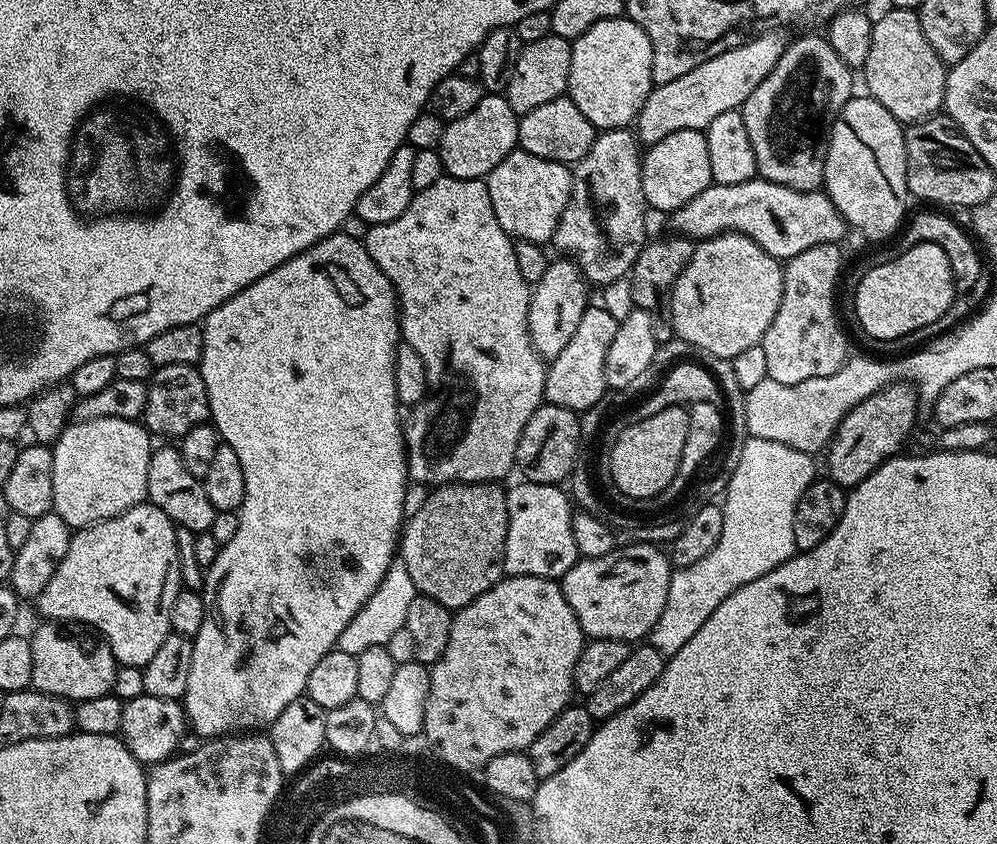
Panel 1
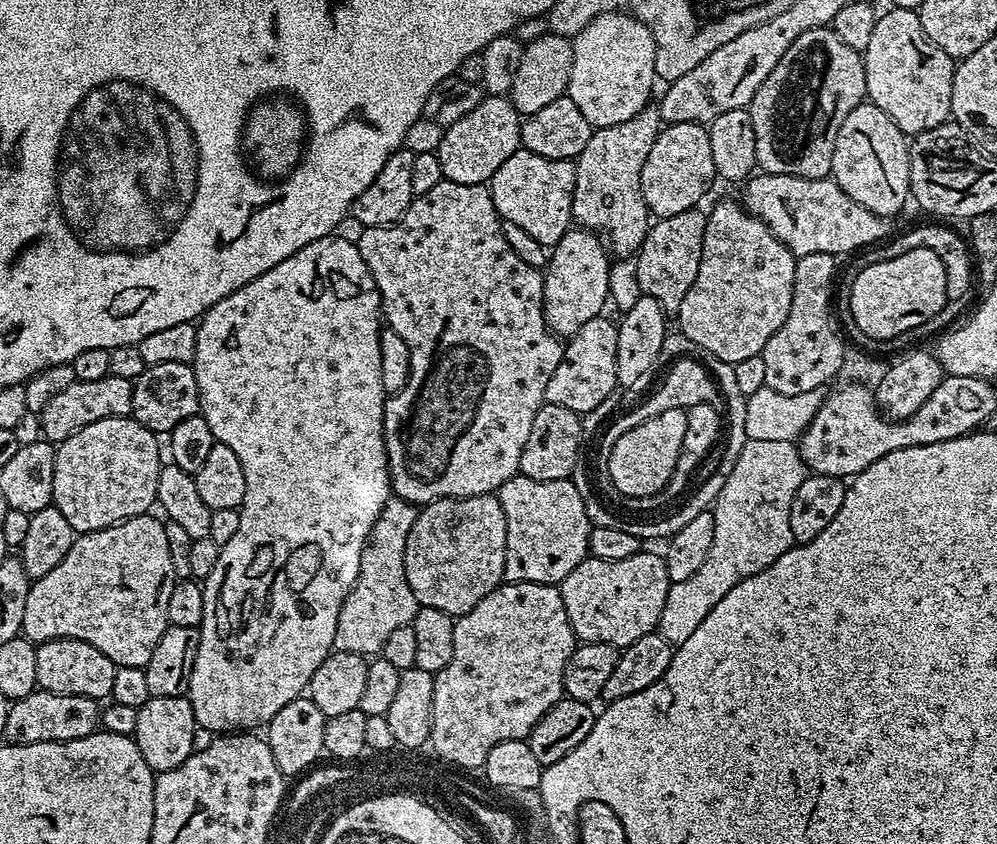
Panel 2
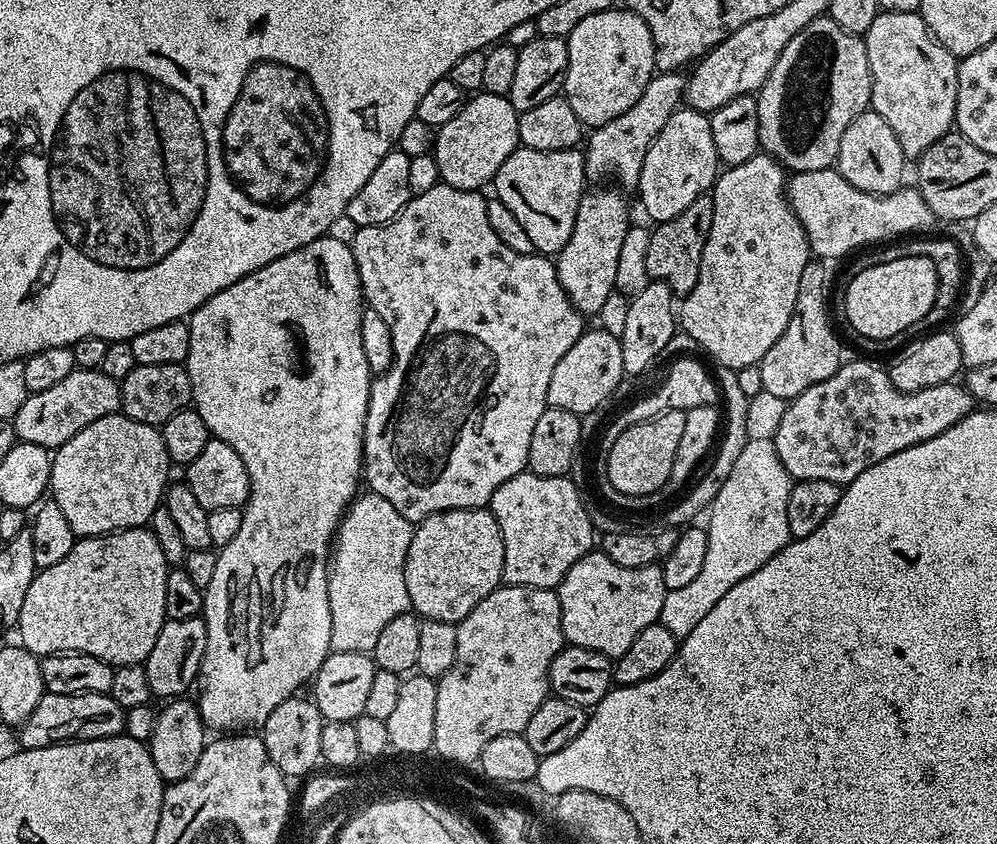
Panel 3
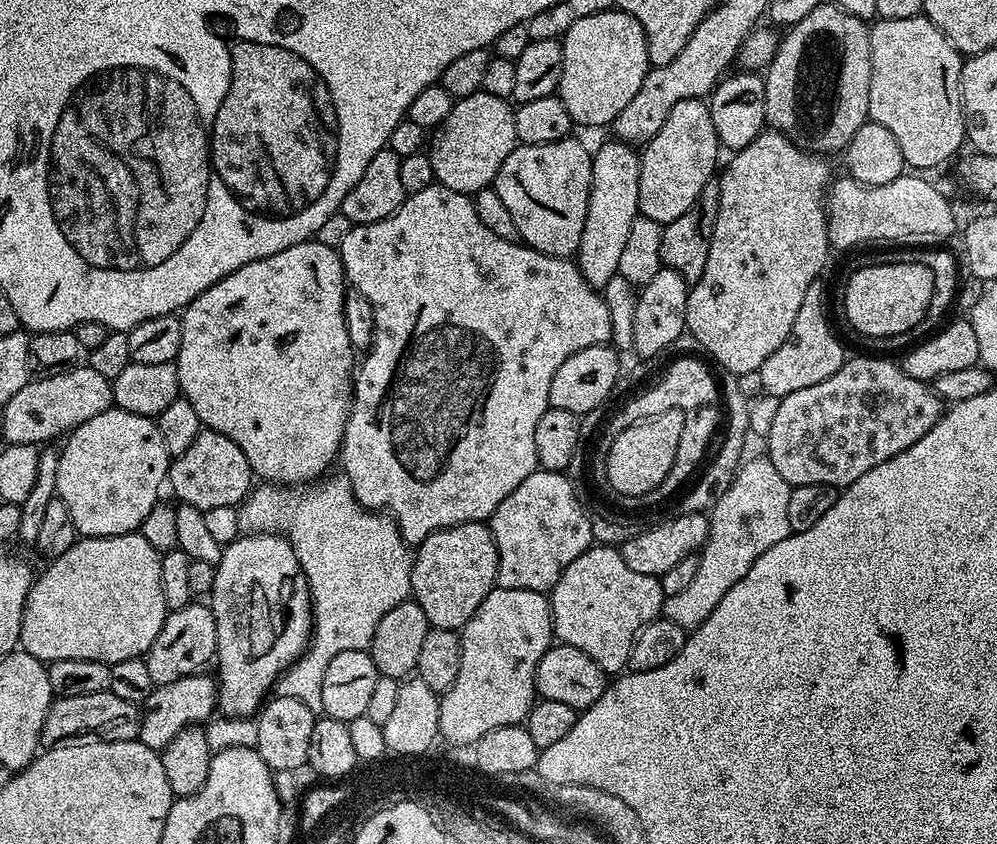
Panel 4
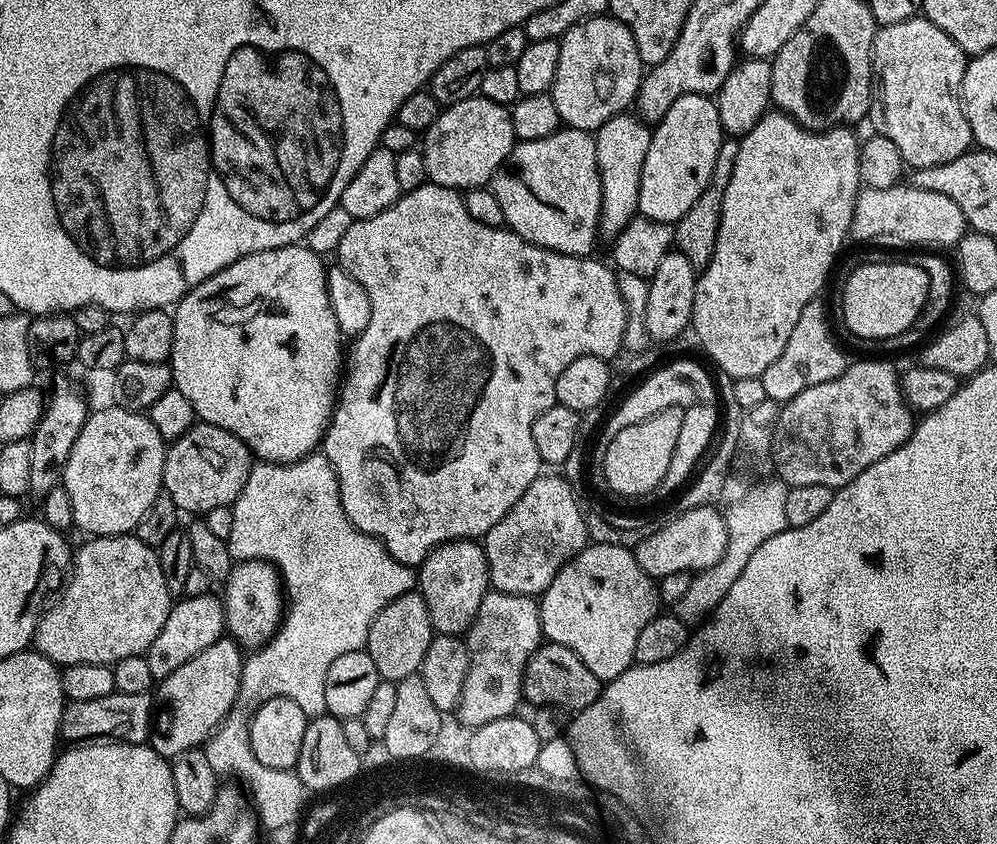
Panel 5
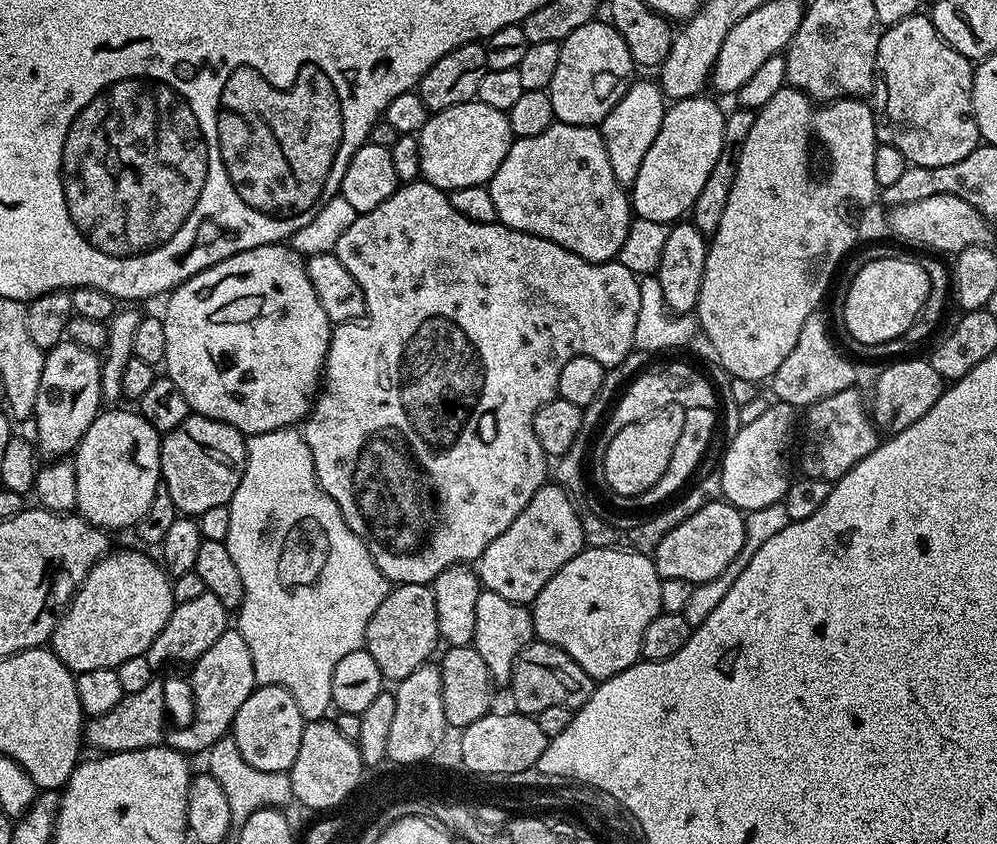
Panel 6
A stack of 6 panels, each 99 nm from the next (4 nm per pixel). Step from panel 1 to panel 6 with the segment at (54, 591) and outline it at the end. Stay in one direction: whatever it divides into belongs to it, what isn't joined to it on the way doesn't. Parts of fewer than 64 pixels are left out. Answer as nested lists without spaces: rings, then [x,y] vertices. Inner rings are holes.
[[[111,551],[80,584],[50,641],[52,651],[72,673],[117,668],[126,658],[147,653],[176,607],[172,580],[144,552]]]

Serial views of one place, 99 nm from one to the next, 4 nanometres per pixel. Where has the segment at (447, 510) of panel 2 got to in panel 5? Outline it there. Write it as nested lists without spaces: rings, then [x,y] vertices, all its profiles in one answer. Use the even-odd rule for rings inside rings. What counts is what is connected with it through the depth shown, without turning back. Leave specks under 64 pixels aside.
[[[451,540],[435,548],[418,566],[418,591],[426,602],[426,610],[430,610],[432,627],[439,635],[460,636],[467,633],[478,614],[478,606],[482,606],[482,598],[490,591],[483,543],[476,540]]]

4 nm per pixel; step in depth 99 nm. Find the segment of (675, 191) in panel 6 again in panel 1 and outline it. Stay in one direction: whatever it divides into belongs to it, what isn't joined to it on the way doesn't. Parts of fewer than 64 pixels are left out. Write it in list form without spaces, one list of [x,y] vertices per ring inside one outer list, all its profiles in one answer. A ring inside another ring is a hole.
[[[674,130],[674,134],[666,134],[662,142],[651,145],[643,153],[640,169],[645,205],[665,214],[676,212],[714,182],[710,174],[708,137],[701,130]]]

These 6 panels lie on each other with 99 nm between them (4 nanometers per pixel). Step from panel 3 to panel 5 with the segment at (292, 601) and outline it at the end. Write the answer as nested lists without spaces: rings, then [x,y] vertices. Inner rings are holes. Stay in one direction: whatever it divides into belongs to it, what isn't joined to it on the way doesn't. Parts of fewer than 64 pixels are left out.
[[[303,243],[246,254],[246,258],[238,258],[218,274],[206,278],[206,282],[190,290],[174,308],[174,346],[170,357],[173,385],[182,390],[183,396],[190,401],[190,406],[194,406],[197,421],[230,430],[230,434],[244,443],[253,457],[264,462],[289,464],[317,451],[318,445],[323,441],[324,431],[328,428],[328,421],[332,419],[332,410],[336,407],[346,348],[345,345],[344,348],[340,345],[342,337],[338,322],[334,319],[334,310],[330,310],[330,294],[326,290],[328,268],[320,260],[323,260],[321,253],[310,250]],[[242,560],[223,581],[224,622],[226,632],[244,650],[264,647],[282,623],[286,611],[286,596],[276,565],[265,560]]]

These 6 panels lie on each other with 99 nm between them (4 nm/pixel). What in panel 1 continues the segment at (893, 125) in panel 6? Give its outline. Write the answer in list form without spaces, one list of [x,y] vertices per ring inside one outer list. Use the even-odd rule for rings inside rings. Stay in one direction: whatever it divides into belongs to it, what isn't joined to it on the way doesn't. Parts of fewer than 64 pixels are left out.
[[[889,7],[888,13],[881,20],[877,19],[872,25],[870,38],[870,54],[862,69],[867,95],[875,98],[879,104],[886,106],[895,120],[901,125],[915,124],[917,120],[926,120],[937,115],[944,107],[944,91],[948,77],[946,65],[939,54],[926,42],[926,34],[922,34],[920,17],[911,8]]]

